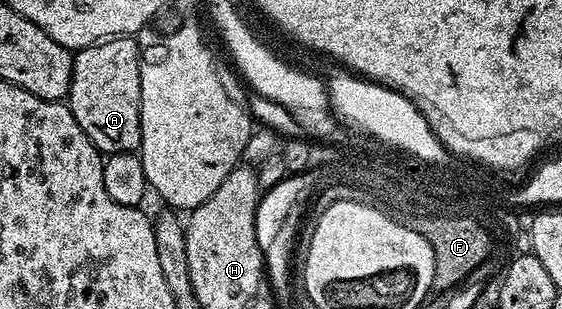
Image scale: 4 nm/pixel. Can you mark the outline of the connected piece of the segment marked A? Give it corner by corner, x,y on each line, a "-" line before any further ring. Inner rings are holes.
117,36
114,40
104,40
100,44
91,44
89,48
79,49
72,57
72,81
70,82
70,90
66,97
68,109
74,114
74,118
78,122
78,126
82,126
82,130
90,138
90,142
94,142
94,146
99,148
101,153
111,154
113,152
136,152
140,147
140,139
142,138
142,126
140,125
140,49
139,43
131,36

